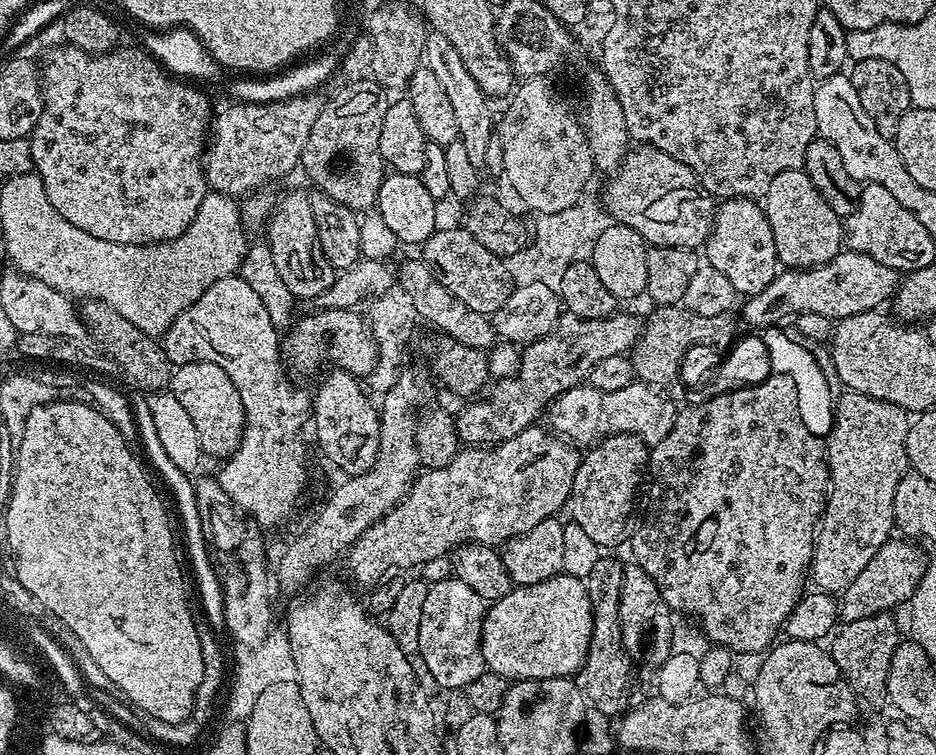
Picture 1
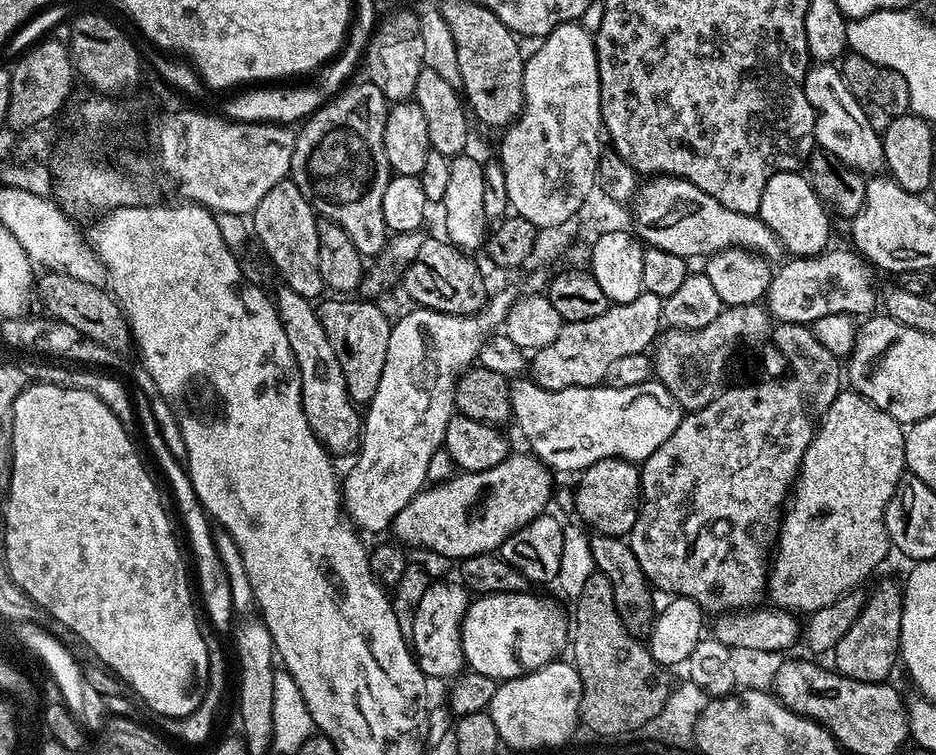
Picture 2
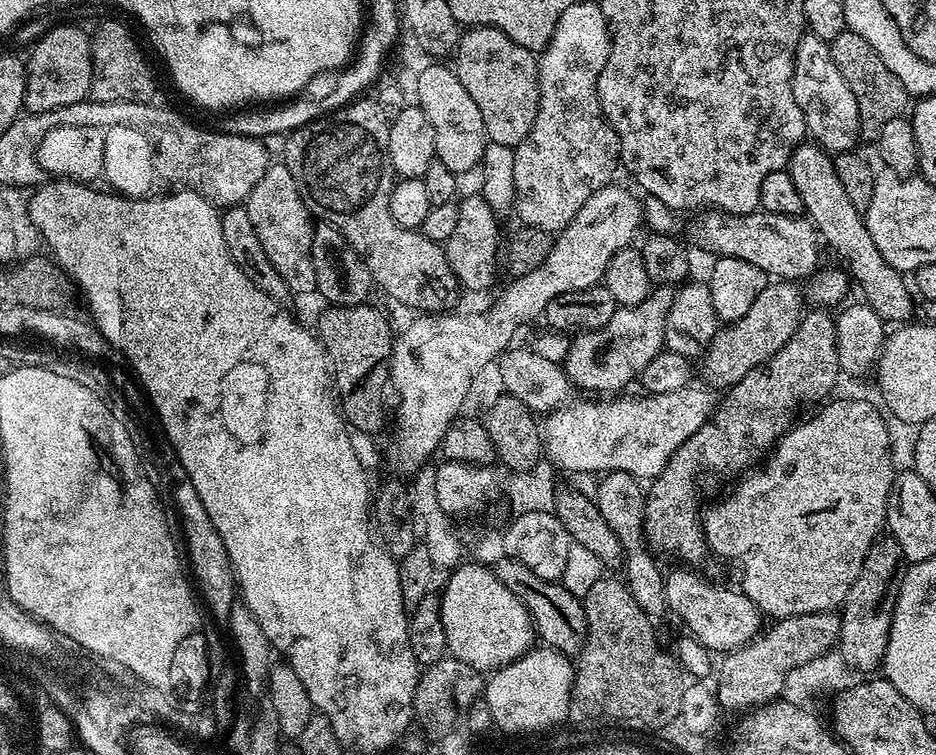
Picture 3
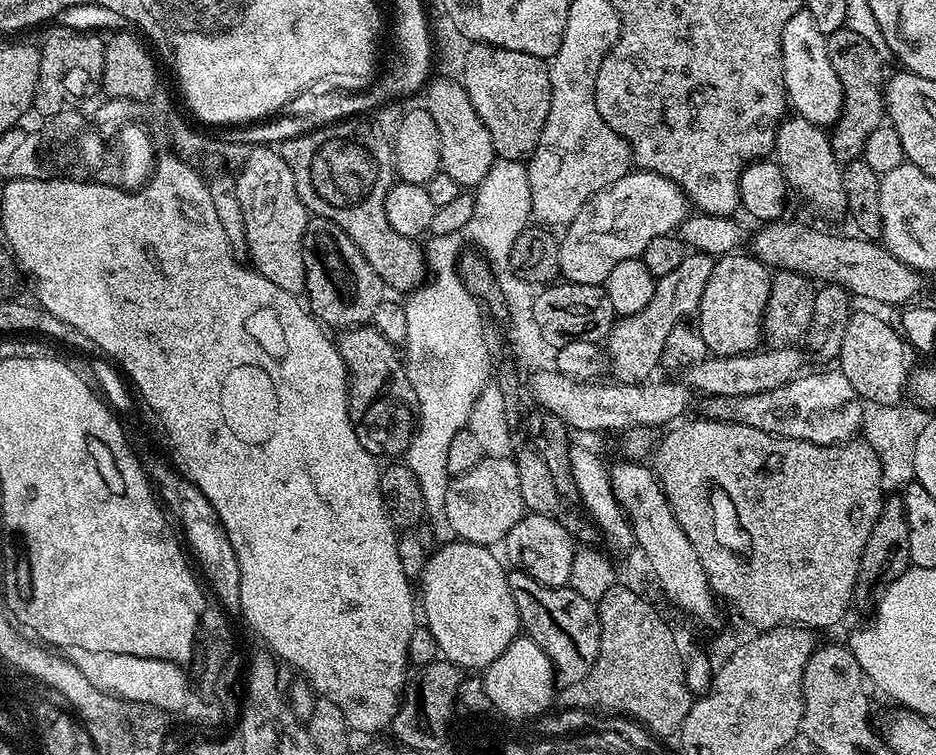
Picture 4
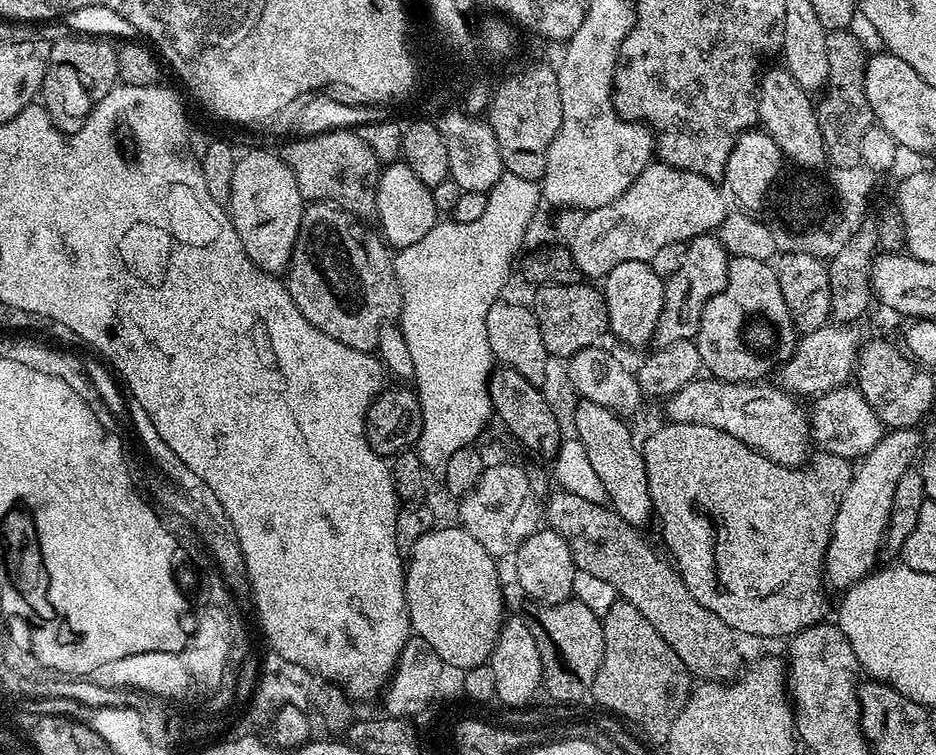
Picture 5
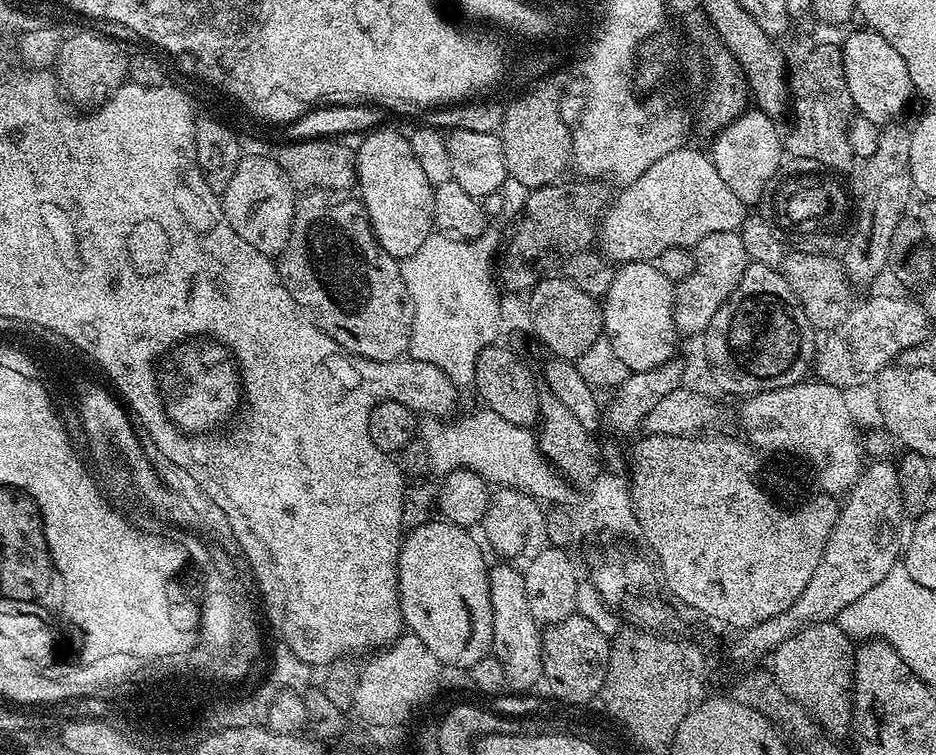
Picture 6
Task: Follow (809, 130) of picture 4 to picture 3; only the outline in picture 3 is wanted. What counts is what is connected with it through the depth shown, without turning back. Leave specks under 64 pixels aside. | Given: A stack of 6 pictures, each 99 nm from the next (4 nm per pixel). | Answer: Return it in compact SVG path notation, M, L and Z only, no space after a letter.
M801 142L792 151L786 171L802 198L807 219L811 220L819 239L827 247L829 244L844 259L843 267L854 281L855 287L856 284L860 287L860 292L864 295L861 296L863 303L868 304L870 310L874 310L874 314L878 314L885 322L911 321L914 316L913 293L910 288L908 293L908 288L904 285L905 277L901 272L891 268L886 258L882 258L878 246L874 246L874 238L870 238L870 230L862 213L854 210L838 173L834 171L832 156L815 142Z

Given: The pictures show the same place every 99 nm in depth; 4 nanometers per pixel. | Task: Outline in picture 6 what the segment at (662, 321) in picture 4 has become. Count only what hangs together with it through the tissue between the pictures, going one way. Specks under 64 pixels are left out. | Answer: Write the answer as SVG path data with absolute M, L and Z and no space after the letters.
M739 231L707 234L694 247L696 269L690 278L679 281L675 285L674 326L681 337L699 337L710 326L710 318L718 314L718 306L730 298L730 294L738 286L742 274L749 266L746 246L742 242Z

